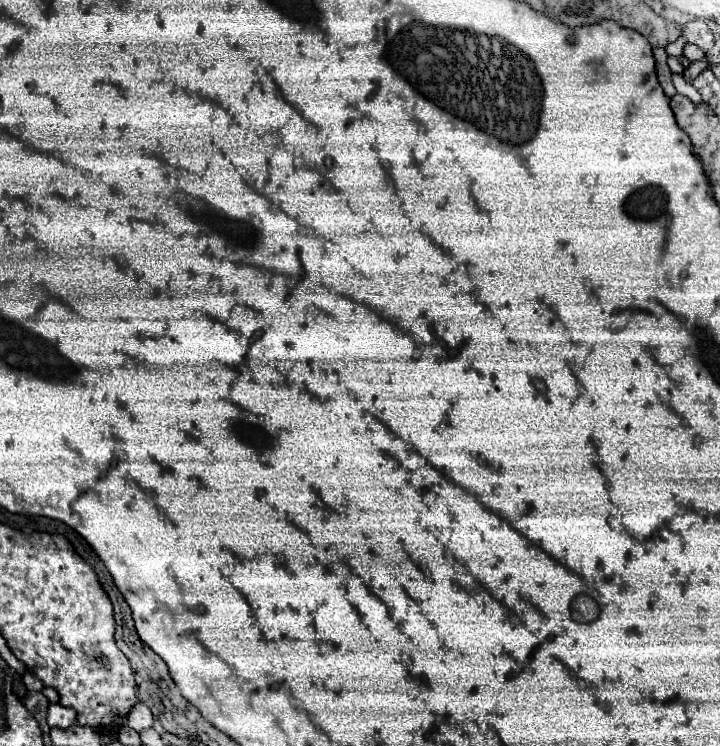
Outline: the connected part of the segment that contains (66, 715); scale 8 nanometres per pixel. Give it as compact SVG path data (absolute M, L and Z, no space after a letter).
M50 704L48 706L48 726L50 728L62 728L66 730L68 726L72 726L76 722L76 712L72 708L66 708L66 706L60 706L60 704Z

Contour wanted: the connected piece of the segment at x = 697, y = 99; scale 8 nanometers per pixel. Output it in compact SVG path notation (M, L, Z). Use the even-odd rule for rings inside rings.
M674 74L674 76L672 76L672 82L674 82L674 88L676 88L676 92L678 92L678 94L682 94L682 96L690 98L694 104L700 104L700 102L702 102L700 92L698 92L690 82L686 82L682 74Z

